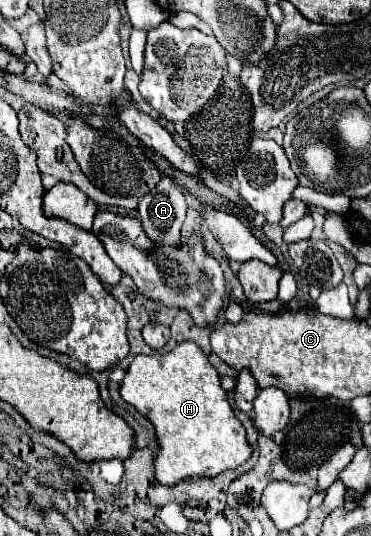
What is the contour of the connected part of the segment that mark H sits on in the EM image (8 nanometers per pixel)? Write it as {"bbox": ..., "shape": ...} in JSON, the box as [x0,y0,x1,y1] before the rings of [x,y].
{"bbox":[120,342,252,486],"shape":[[[182,342],[168,354],[136,356],[122,380],[120,396],[156,426],[160,450],[154,460],[154,466],[156,466],[156,480],[160,484],[172,486],[190,476],[218,476],[220,472],[238,468],[252,454],[246,430],[242,428],[240,420],[234,416],[234,410],[230,408],[228,396],[220,384],[216,368],[208,362],[206,354],[194,342]]]}

